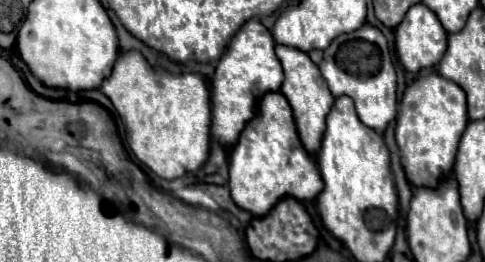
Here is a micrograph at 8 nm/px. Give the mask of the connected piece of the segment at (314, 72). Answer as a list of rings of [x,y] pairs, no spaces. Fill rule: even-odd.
[[[276,44],[276,56],[282,62],[284,68],[284,82],[280,92],[288,98],[292,110],[294,110],[294,120],[298,126],[298,134],[300,140],[304,144],[304,148],[308,150],[308,154],[316,154],[320,148],[320,140],[326,128],[326,114],[334,102],[332,92],[328,90],[328,84],[324,82],[318,66],[310,60],[310,56],[302,50],[296,50],[292,46],[284,46],[284,44]]]

